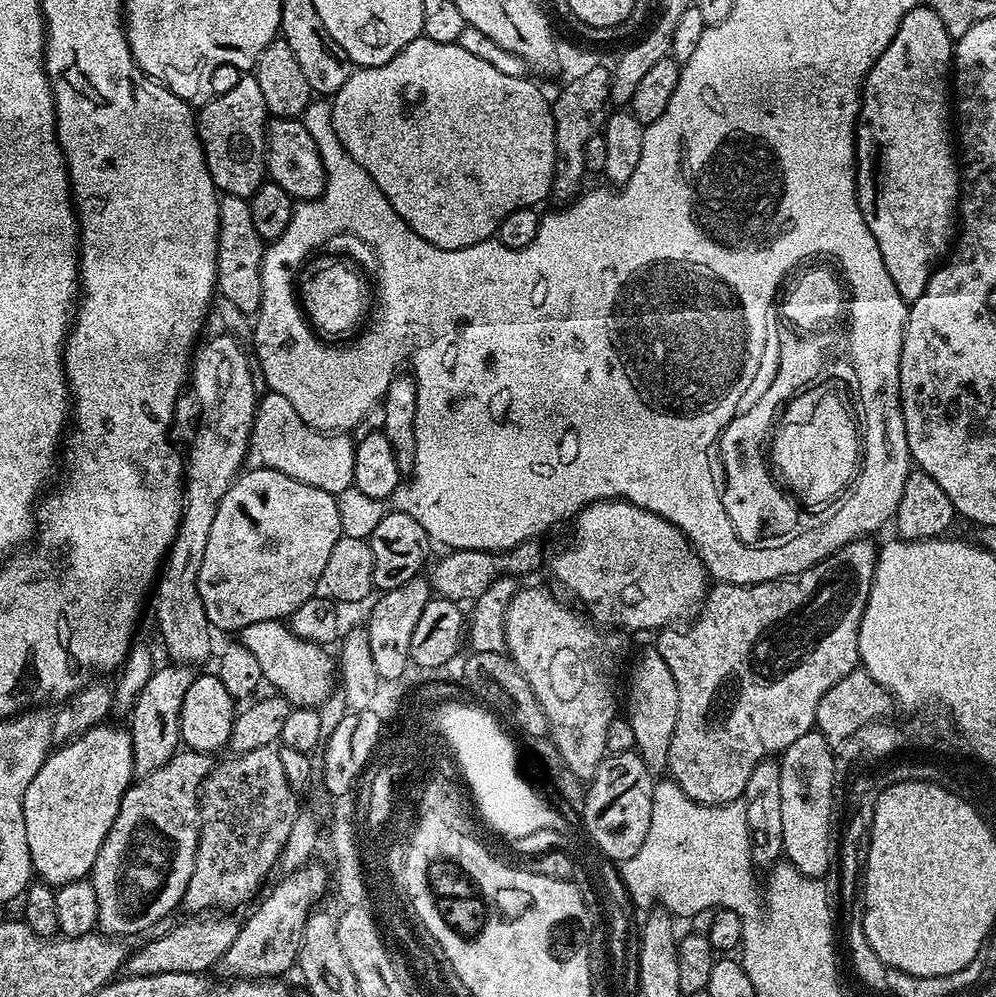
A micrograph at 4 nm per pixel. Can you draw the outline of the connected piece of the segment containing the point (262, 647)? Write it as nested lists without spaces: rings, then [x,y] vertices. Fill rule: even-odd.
[[[279,620],[254,622],[240,629],[239,643],[246,645],[258,658],[262,674],[267,683],[272,683],[279,695],[286,697],[289,704],[301,708],[314,708],[324,703],[326,697],[338,684],[338,664],[327,647],[312,640],[304,640],[292,633],[287,623]]]

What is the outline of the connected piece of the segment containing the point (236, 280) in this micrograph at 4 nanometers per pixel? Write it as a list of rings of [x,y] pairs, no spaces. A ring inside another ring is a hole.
[[[220,196],[218,206],[218,250],[216,251],[216,287],[232,308],[255,314],[262,302],[262,258],[266,242],[254,226],[250,203],[237,196]]]

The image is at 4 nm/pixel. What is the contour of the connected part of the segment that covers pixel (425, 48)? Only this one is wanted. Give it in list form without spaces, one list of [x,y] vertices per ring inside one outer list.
[[[420,35],[414,42],[410,42],[390,62],[373,68],[357,67],[346,78],[346,82],[331,97],[332,125],[338,142],[374,178],[378,190],[386,194],[390,206],[404,219],[426,242],[438,246],[442,250],[462,250],[466,246],[474,246],[483,240],[493,239],[499,233],[502,218],[519,208],[536,208],[544,199],[549,199],[552,190],[552,179],[556,169],[556,143],[554,142],[554,122],[549,97],[540,93],[536,84],[531,84],[531,79],[519,76],[510,78],[510,74],[502,74],[490,66],[490,62],[482,62],[475,54],[462,50],[457,42],[434,42],[426,35]]]

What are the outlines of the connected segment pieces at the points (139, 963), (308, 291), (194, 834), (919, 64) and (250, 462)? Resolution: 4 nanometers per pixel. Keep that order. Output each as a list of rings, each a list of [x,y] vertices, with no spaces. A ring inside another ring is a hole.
[[[192,914],[189,920],[173,926],[169,932],[148,940],[136,953],[126,960],[126,972],[129,976],[149,976],[150,974],[170,974],[171,972],[207,973],[223,961],[226,950],[238,938],[241,921],[232,914]]]
[[[324,256],[321,260],[315,260],[313,259],[303,269],[298,280],[298,300],[302,305],[302,311],[309,325],[317,333],[328,338],[351,337],[365,323],[365,321],[363,322],[364,315],[370,312],[369,281],[367,284],[360,277],[361,269],[353,266],[347,259],[344,259],[344,261],[339,260],[336,256]],[[351,266],[357,269],[351,268]]]
[[[177,750],[166,766],[158,766],[158,770],[129,784],[90,873],[94,894],[98,896],[98,928],[101,933],[113,938],[136,936],[166,919],[176,907],[181,907],[198,854],[200,785],[212,773],[213,767],[214,760],[209,753]]]
[[[917,6],[910,10],[910,14],[906,14],[906,18],[902,18],[902,26],[898,26],[898,34],[894,34],[890,46],[882,50],[882,54],[868,71],[860,94],[860,114],[856,118],[856,201],[862,210],[862,218],[866,226],[870,226],[870,234],[874,234],[874,242],[878,242],[878,250],[882,250],[882,262],[886,262],[886,271],[894,282],[894,290],[902,294],[905,302],[922,298],[928,279],[936,271],[954,240],[954,221],[958,216],[960,199],[960,169],[958,156],[954,151],[954,124],[950,119],[950,73],[953,68],[954,37],[948,33],[946,26],[942,26],[942,18],[938,18],[934,10]]]
[[[265,391],[256,405],[246,464],[248,468],[273,468],[298,482],[306,482],[306,486],[318,486],[318,490],[339,494],[353,487],[356,445],[350,437],[342,432],[319,432],[311,428],[298,418],[298,410],[294,410],[282,394]]]

